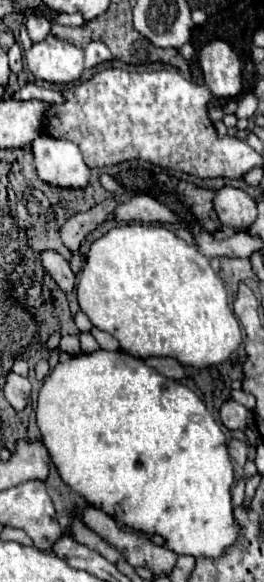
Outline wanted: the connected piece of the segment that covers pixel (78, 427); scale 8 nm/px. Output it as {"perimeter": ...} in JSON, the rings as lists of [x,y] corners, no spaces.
{"perimeter":[[[98,350],[94,354],[80,354],[74,356],[66,362],[60,362],[50,376],[44,380],[44,386],[38,394],[38,404],[36,404],[36,422],[42,434],[42,442],[50,452],[50,458],[60,474],[60,478],[78,494],[86,498],[88,504],[96,508],[106,508],[112,510],[114,506],[122,504],[122,522],[134,530],[134,532],[144,532],[144,534],[160,534],[166,542],[164,546],[168,550],[174,550],[176,554],[188,554],[194,558],[218,558],[224,554],[224,550],[234,544],[240,536],[240,526],[234,518],[234,506],[232,506],[232,486],[234,486],[234,468],[230,462],[228,446],[226,446],[226,436],[216,424],[214,416],[208,412],[204,402],[184,384],[164,378],[158,374],[154,368],[146,366],[140,358],[134,358],[126,352],[108,352],[108,350]]]}

